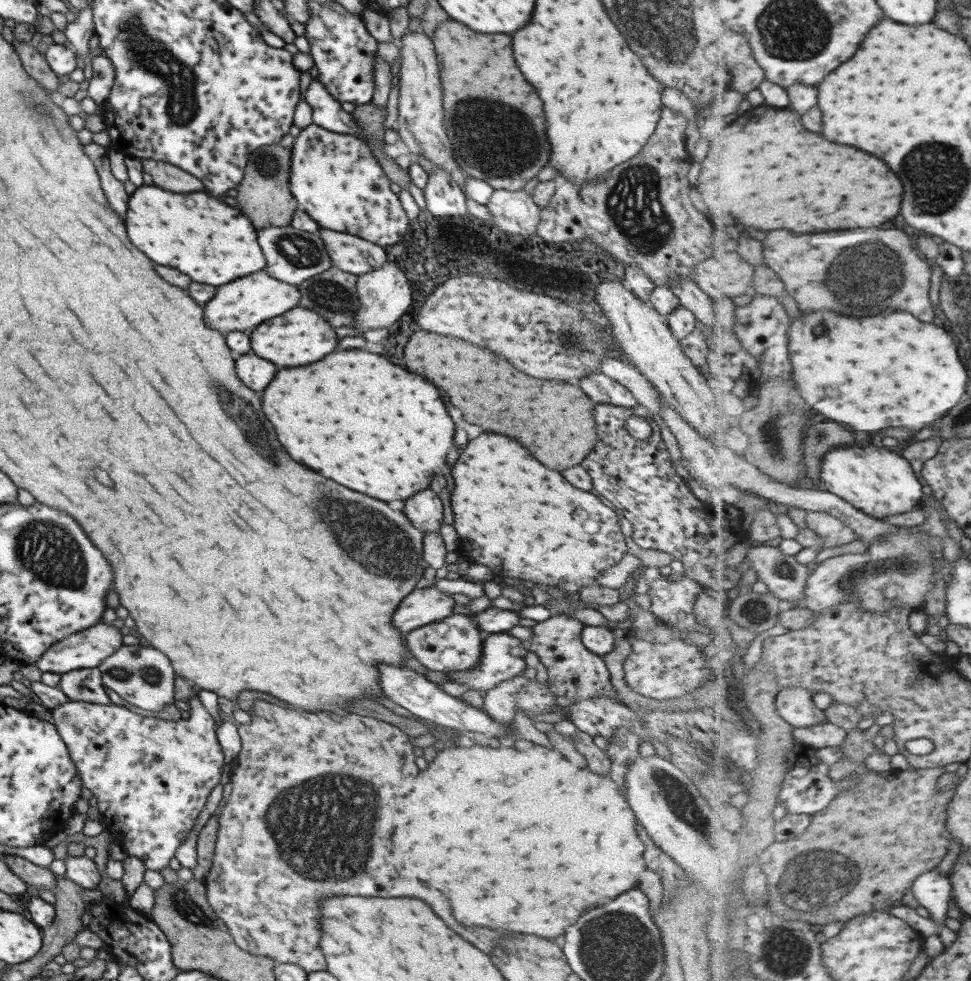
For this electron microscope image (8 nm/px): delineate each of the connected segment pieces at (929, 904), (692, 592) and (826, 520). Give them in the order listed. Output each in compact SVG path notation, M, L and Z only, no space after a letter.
M936 869L922 874L913 885L913 892L920 904L931 912L931 918L946 925L946 916L955 899L954 883L948 874Z
M688 577L658 578L649 582L652 614L676 627L697 628L693 605L707 589Z
M808 511L807 525L831 546L850 544L860 539L850 524L832 513Z

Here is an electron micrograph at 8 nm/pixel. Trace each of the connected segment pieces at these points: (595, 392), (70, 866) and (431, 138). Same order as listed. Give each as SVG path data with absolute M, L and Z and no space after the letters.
M601 370L582 378L582 390L596 402L636 409L639 403L625 386L605 375Z
M85 854L82 856L65 855L66 871L63 877L64 882L75 884L81 889L96 889L102 876L92 858Z
M421 28L415 32L407 31L398 43L402 57L401 70L398 74L398 118L393 124L400 138L415 156L428 158L434 166L448 170L451 180L464 191L467 175L456 164L452 143L444 126L444 108L442 108L442 82L438 74L438 60L433 40L426 36Z

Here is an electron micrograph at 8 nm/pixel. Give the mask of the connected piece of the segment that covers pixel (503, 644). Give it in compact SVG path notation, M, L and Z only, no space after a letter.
M489 633L485 635L482 646L482 659L480 665L472 670L458 670L456 672L444 672L450 677L450 682L459 682L475 689L480 694L486 694L488 689L494 689L498 683L506 681L524 672L526 669L525 657L529 649L527 643L509 633Z

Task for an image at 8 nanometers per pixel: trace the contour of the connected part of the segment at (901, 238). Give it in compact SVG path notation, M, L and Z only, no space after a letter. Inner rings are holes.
M856 228L824 234L778 230L770 232L764 244L766 263L781 276L801 311L837 310L845 316L868 318L868 314L900 308L924 318L924 322L936 320L930 293L935 261L924 256L924 250L916 245L916 236L910 232L896 228Z

